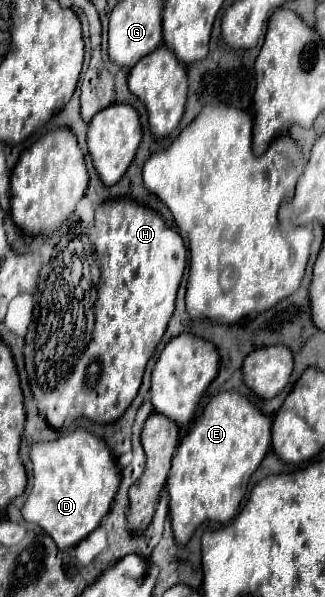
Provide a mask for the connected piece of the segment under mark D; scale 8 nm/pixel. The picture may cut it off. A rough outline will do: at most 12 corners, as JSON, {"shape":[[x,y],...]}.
{"shape":[[85,428],[33,444],[21,508],[59,550],[107,516],[121,482]]}

